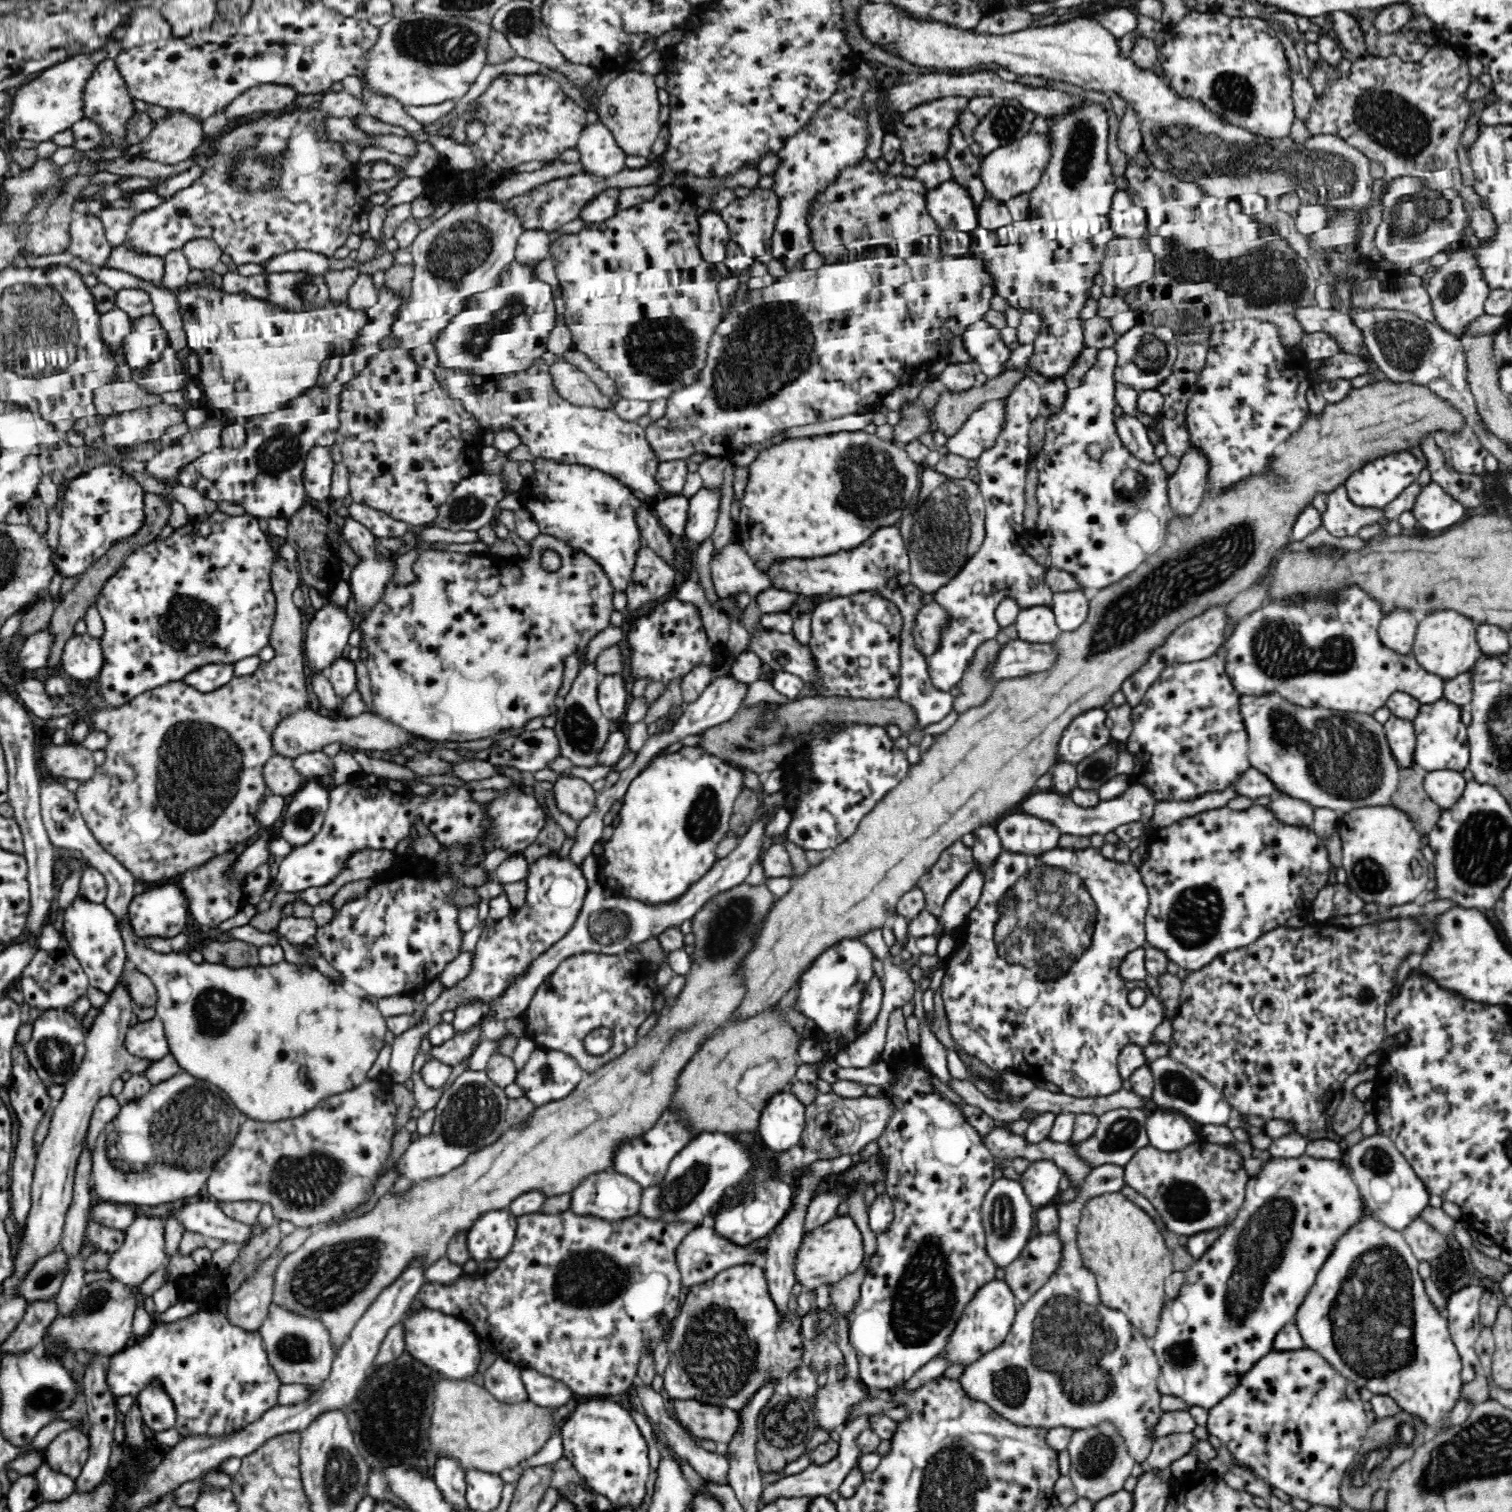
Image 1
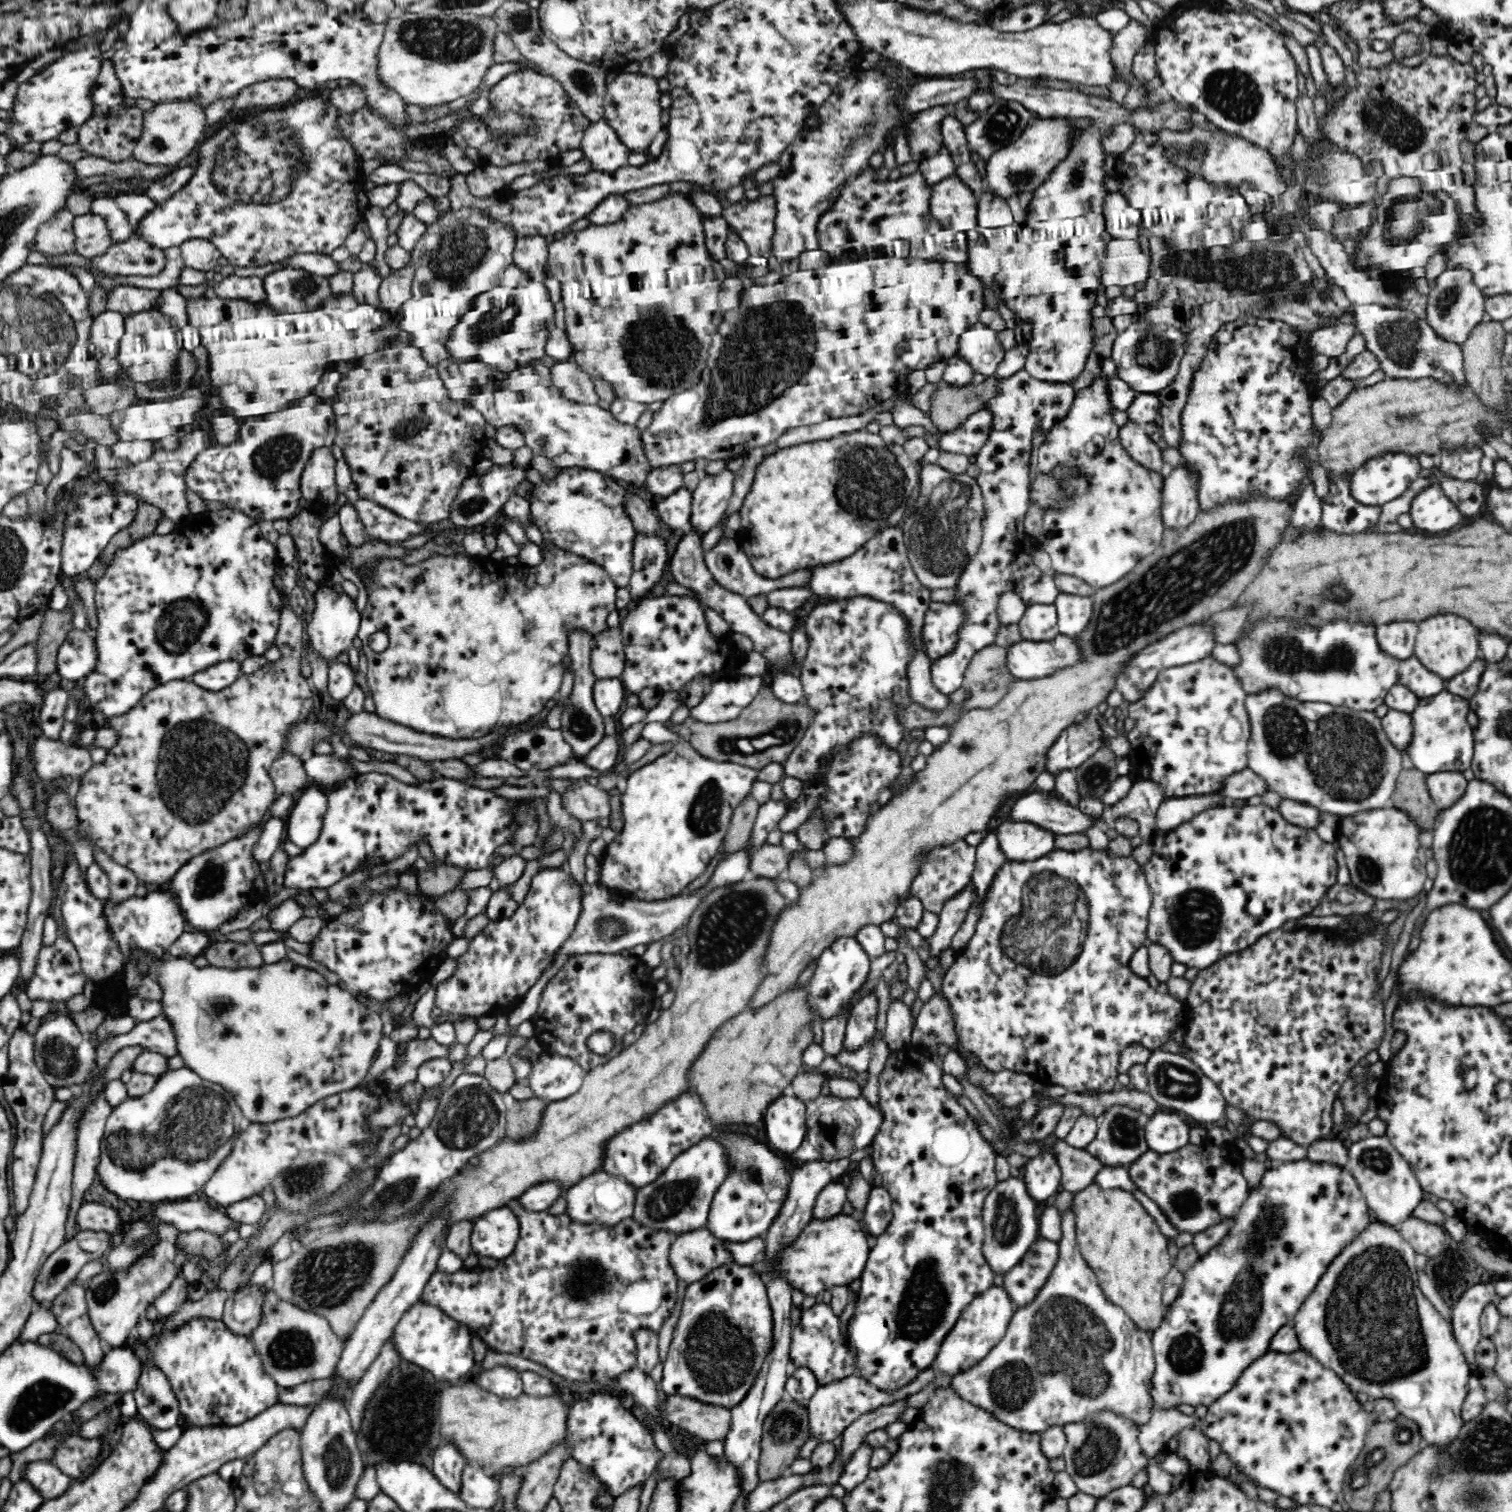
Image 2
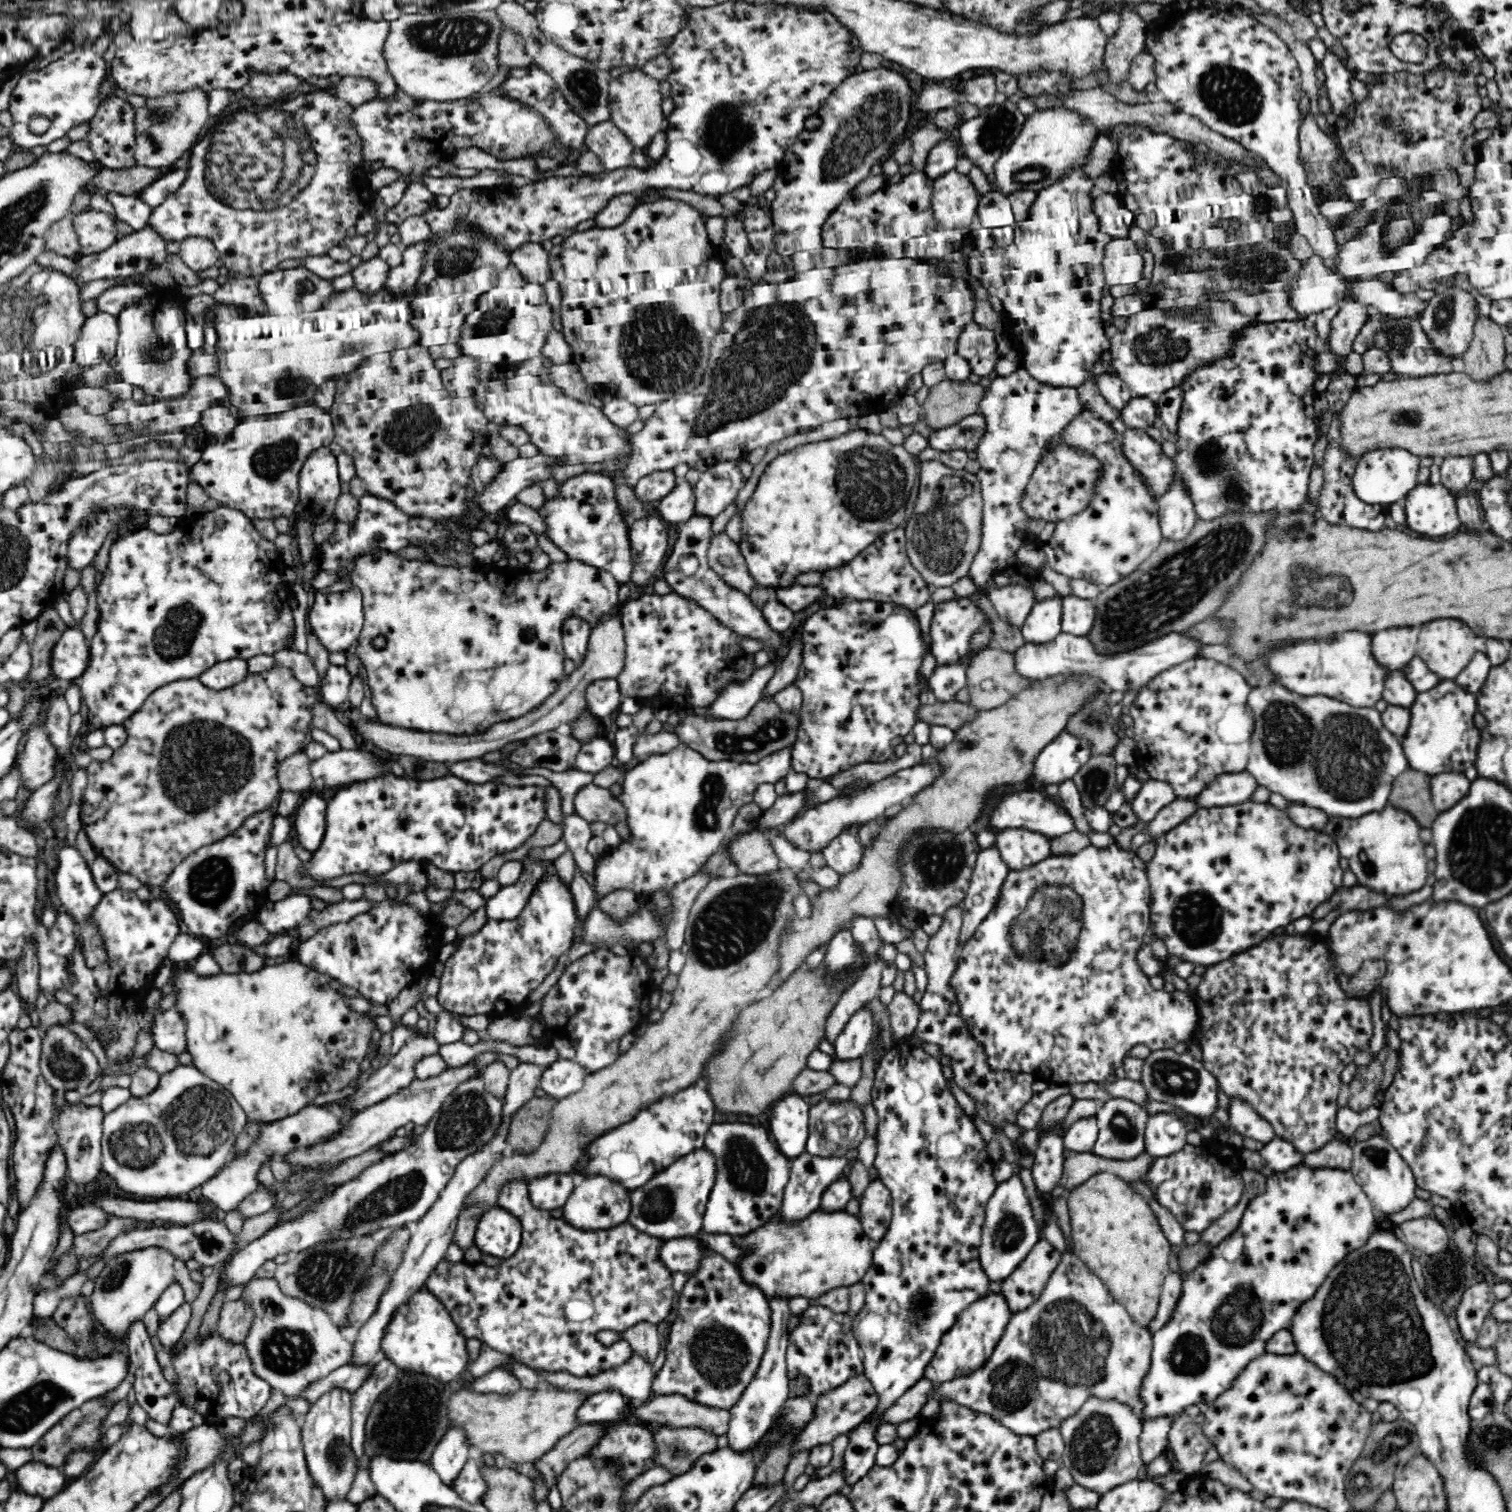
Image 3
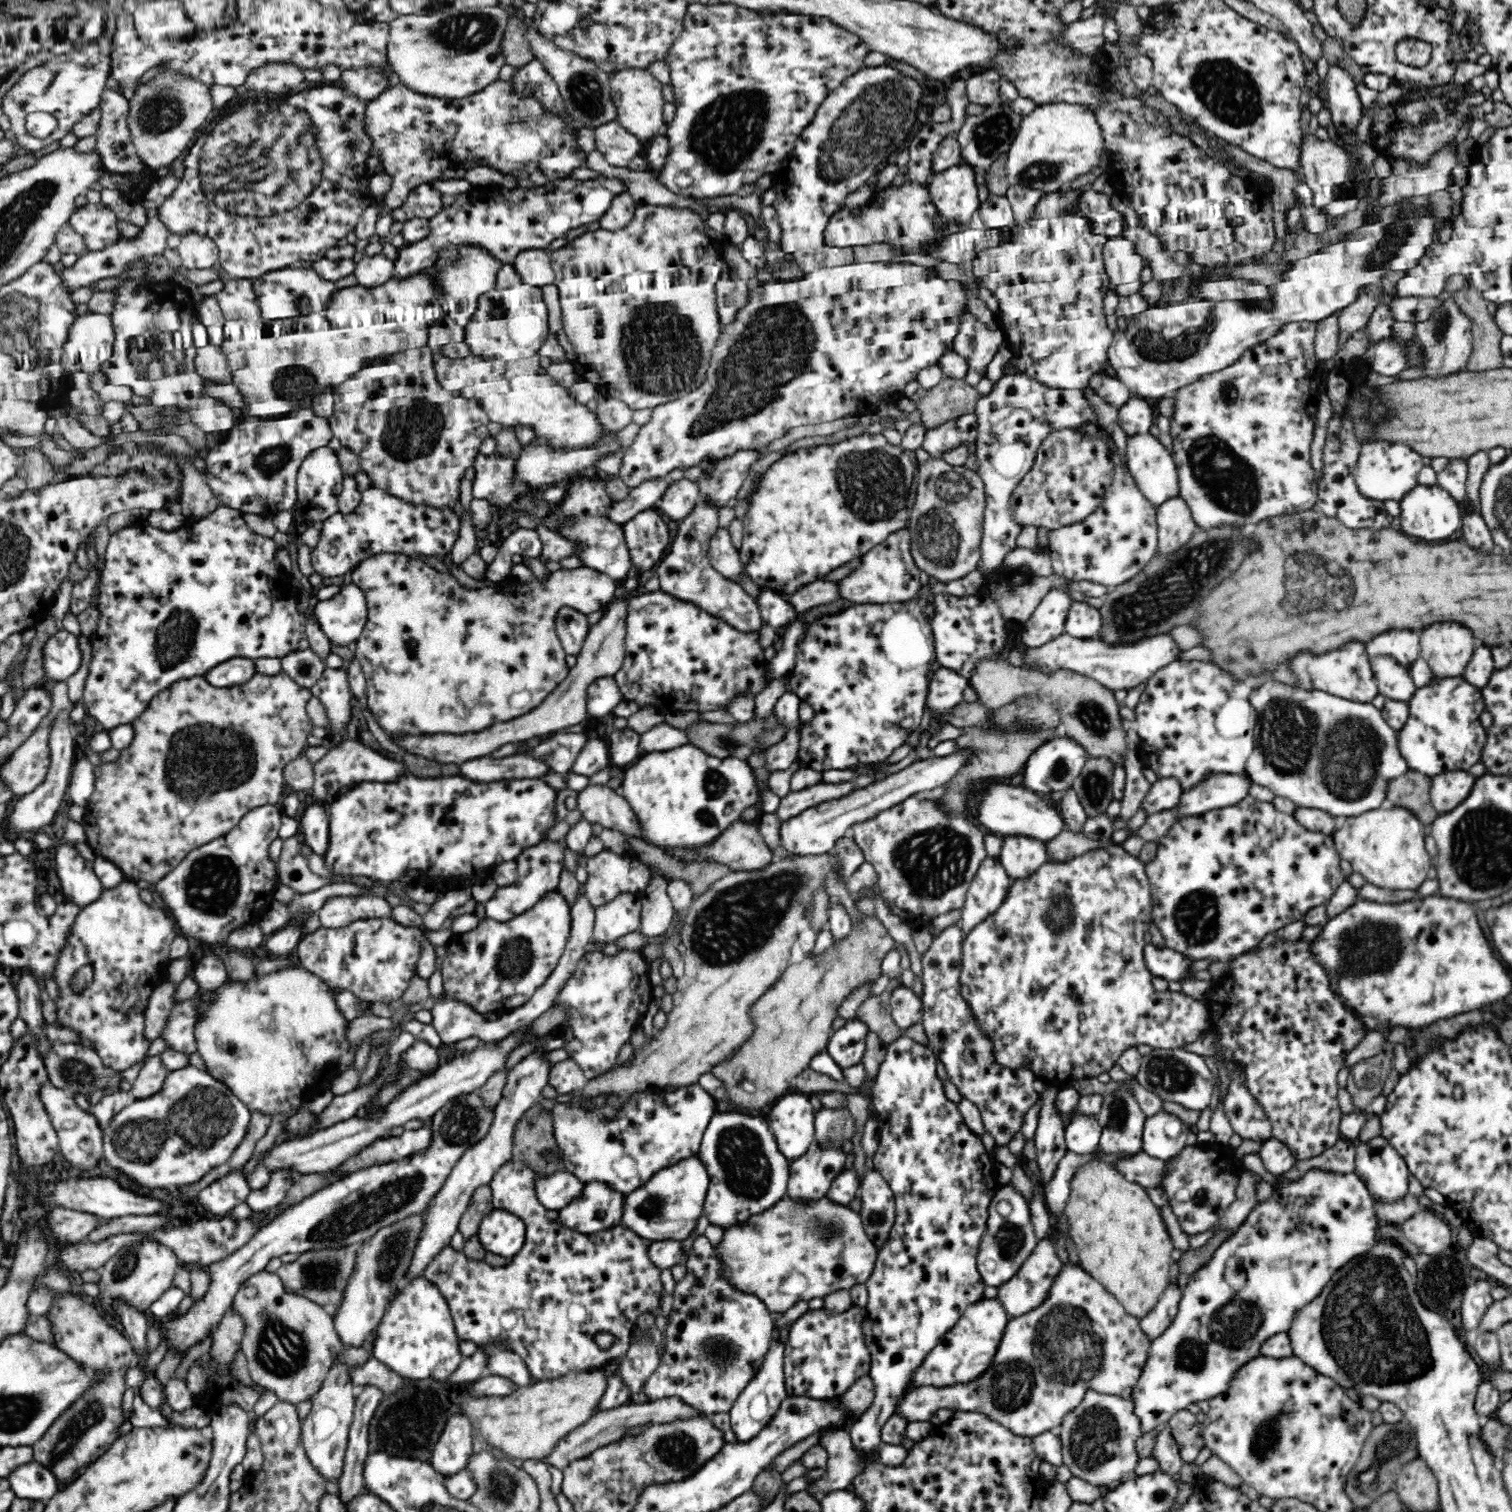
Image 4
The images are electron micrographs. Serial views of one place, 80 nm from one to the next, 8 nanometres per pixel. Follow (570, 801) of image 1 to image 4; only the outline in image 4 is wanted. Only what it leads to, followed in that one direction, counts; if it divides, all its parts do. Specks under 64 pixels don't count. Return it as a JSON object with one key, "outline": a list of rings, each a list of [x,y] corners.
{"outline":[[[606,784],[586,786],[578,794],[577,807],[586,821],[601,824],[610,830],[622,832],[626,837],[644,842],[642,821],[634,808]]]}

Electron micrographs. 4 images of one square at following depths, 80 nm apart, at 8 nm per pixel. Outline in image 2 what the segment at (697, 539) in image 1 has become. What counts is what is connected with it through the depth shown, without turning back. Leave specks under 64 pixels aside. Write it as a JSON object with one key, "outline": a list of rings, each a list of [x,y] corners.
{"outline":[[[728,466],[719,473],[706,473],[692,492],[690,524],[704,532],[717,525],[734,494],[734,484],[736,473]]]}

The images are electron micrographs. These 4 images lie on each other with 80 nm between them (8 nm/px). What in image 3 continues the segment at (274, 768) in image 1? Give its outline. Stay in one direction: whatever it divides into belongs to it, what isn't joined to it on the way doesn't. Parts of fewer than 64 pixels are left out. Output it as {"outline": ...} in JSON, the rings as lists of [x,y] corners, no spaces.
{"outline":[[[304,752],[286,758],[278,766],[278,781],[282,785],[282,790],[301,792],[310,789],[313,785],[310,764],[310,757]]]}

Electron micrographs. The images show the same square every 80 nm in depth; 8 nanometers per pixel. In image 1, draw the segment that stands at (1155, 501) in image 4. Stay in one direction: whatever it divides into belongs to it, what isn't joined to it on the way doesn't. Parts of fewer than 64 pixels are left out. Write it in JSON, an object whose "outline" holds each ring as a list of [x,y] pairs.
{"outline":[[[1122,413],[1114,421],[1122,444],[1134,458],[1150,465],[1160,462],[1154,452],[1154,444],[1147,435],[1148,429],[1138,418]]]}

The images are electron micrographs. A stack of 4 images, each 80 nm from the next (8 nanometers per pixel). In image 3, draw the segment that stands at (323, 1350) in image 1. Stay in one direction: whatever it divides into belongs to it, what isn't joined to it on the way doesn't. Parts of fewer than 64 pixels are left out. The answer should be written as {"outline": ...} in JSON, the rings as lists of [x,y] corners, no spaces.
{"outline":[[[276,1278],[250,1280],[239,1300],[252,1311],[252,1326],[243,1342],[252,1372],[272,1390],[282,1390],[286,1398],[301,1398],[310,1383],[353,1362],[354,1344],[342,1336],[330,1314],[305,1300],[283,1294]]]}

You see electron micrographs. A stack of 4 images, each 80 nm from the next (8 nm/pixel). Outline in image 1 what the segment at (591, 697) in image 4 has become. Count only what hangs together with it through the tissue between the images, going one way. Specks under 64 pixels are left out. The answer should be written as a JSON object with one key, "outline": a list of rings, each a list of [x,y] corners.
{"outline":[[[623,674],[604,676],[597,686],[597,703],[604,717],[622,720],[626,704],[631,699],[629,684]]]}

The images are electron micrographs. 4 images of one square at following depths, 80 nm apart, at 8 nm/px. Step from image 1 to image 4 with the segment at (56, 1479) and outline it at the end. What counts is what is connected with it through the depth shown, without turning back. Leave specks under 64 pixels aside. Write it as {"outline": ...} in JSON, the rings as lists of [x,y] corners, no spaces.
{"outline":[[[36,1460],[15,1466],[6,1479],[13,1494],[28,1501],[47,1503],[61,1489],[56,1477]]]}

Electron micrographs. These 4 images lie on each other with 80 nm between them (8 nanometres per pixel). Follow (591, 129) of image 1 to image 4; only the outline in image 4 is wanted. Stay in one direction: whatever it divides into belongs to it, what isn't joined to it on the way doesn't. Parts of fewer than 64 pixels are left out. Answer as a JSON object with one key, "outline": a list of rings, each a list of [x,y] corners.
{"outline":[[[617,121],[594,128],[595,148],[604,153],[606,160],[615,167],[627,167],[632,158],[645,152],[646,145],[640,137],[629,132]]]}

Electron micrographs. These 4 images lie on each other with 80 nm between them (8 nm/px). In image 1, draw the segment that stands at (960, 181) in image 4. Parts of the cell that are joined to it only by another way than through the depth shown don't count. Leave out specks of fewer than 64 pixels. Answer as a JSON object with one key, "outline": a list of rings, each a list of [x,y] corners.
{"outline":[[[953,179],[929,189],[926,206],[940,230],[969,233],[979,226],[977,206],[966,187]]]}

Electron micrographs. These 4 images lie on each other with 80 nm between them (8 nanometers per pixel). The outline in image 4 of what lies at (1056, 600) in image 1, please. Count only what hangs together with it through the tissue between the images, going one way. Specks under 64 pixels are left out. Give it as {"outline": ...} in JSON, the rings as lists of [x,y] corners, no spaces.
{"outline":[[[1076,601],[1068,612],[1065,632],[1074,638],[1098,639],[1101,634],[1102,615],[1087,602]]]}

